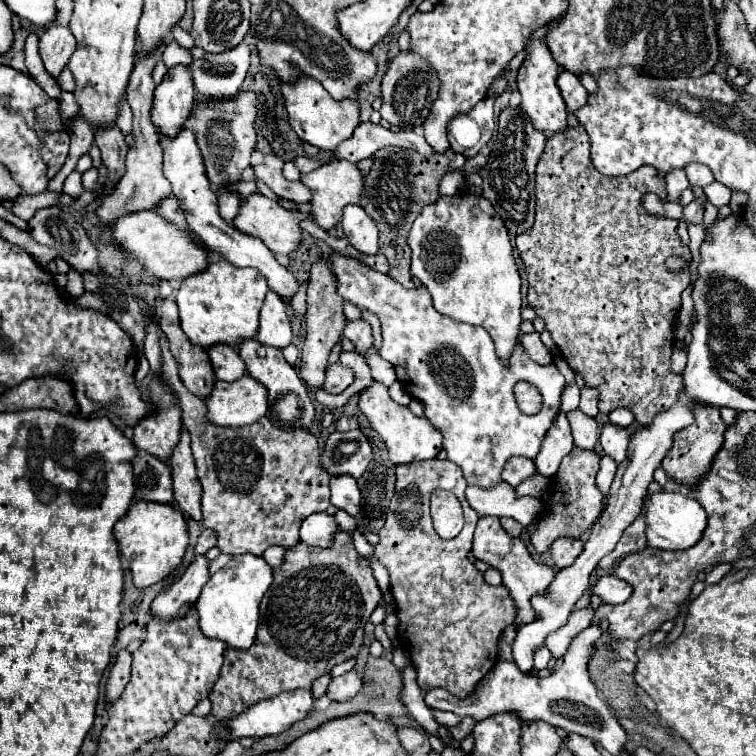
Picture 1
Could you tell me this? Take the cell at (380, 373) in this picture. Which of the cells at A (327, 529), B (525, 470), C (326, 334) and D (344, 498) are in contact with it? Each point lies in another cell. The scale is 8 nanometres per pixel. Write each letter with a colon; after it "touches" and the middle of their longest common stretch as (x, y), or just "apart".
A: apart
B: apart
C: apart
D: apart

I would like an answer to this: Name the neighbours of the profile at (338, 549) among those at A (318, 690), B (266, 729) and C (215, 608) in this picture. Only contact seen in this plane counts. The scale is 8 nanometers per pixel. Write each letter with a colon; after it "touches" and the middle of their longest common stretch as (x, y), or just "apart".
A: touches (316, 679)
B: touches (267, 699)
C: touches (258, 618)

